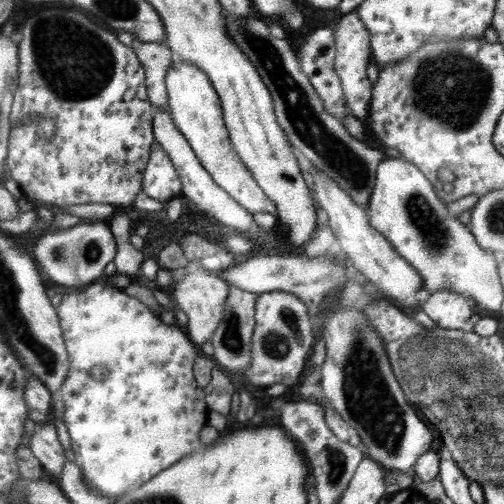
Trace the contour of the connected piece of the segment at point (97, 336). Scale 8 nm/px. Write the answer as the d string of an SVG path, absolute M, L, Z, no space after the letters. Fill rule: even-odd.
M96 280L88 287L81 288L74 294L66 294L60 306L56 309L56 314L62 329L62 336L66 346L66 352L70 361L70 368L65 383L60 388L62 400L64 401L65 412L64 422L69 432L71 450L73 452L73 462L76 463L83 472L83 480L87 486L95 492L102 492L104 496L122 496L134 488L140 488L146 480L154 478L158 472L170 468L171 464L176 464L183 456L192 455L194 452L202 452L204 446L200 440L199 434L202 428L207 425L209 409L205 403L205 389L200 388L195 381L193 366L196 355L199 354L194 343L190 341L186 331L173 324L165 324L160 318L154 316L147 306L140 300L132 298L122 289L106 286L103 280ZM102 365L108 369L108 377L97 380L90 377L90 370L94 366Z

